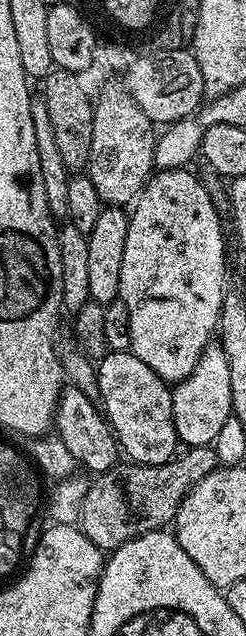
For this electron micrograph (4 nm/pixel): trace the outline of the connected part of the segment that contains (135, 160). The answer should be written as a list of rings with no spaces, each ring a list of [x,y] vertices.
[[[122,83],[107,84],[96,95],[93,100],[93,146],[89,150],[89,162],[85,169],[85,175],[93,182],[94,189],[103,199],[107,206],[130,205],[151,179],[155,168],[155,141],[157,139],[156,129],[151,129],[153,122],[137,106],[137,102],[127,91]]]

